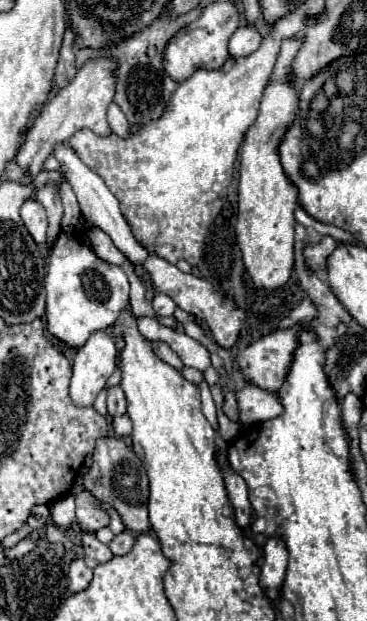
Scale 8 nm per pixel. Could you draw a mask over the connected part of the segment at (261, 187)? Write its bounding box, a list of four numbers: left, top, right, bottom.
[237,39,301,289]

